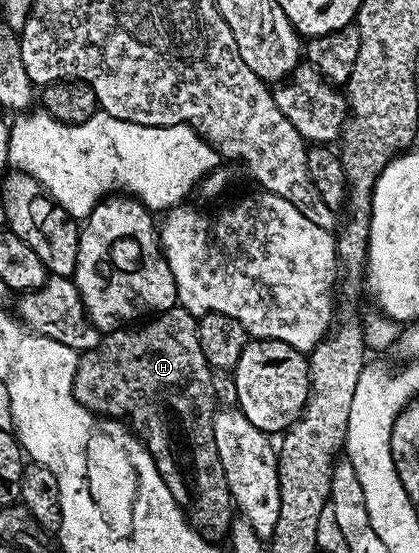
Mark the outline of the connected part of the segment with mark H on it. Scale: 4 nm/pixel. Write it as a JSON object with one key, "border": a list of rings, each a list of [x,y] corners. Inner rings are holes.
{"border":[[[178,304],[140,324],[108,331],[95,349],[78,357],[73,395],[98,416],[129,417],[128,429],[155,460],[186,518],[210,535],[228,531],[235,510],[215,448],[211,367],[199,344],[194,314]]]}

